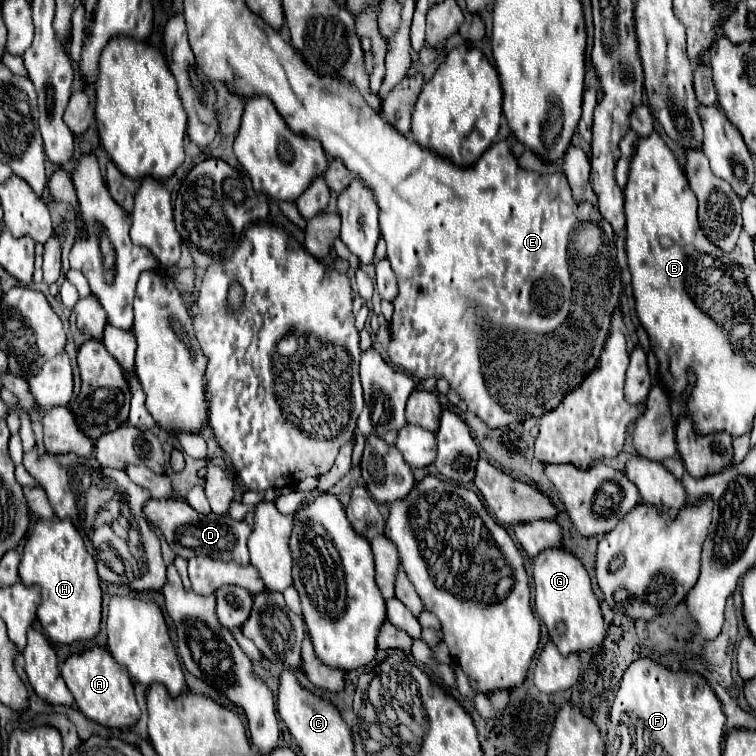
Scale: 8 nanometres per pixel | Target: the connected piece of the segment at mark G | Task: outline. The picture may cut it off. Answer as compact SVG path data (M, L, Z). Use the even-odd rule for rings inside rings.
M544 549L532 559L532 579L534 579L534 609L544 621L552 643L566 657L570 653L580 653L602 643L606 635L606 625L602 621L598 599L592 591L592 581L584 565L566 549Z

